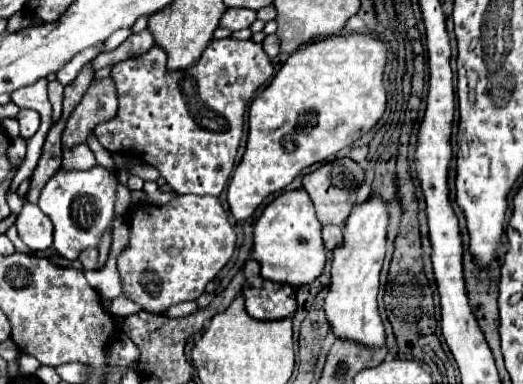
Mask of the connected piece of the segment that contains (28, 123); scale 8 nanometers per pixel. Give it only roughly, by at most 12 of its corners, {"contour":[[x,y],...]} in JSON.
{"contour":[[20,109],[20,137],[30,139],[40,127],[40,113]]}

